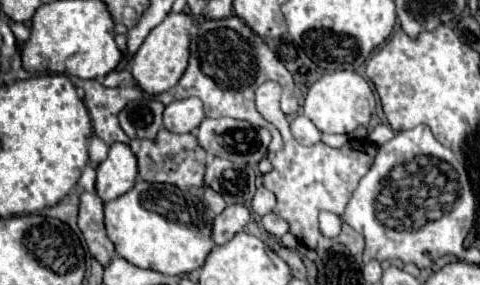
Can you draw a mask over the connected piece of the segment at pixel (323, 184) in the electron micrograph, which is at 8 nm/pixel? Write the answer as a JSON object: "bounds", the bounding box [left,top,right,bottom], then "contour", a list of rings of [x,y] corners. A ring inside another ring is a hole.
{"bounds":[256,82,378,256],"contour":[[[274,82],[262,84],[256,92],[258,112],[280,130],[282,140],[284,140],[284,150],[268,154],[270,162],[272,162],[272,170],[268,174],[264,174],[264,186],[268,190],[272,190],[278,200],[274,214],[288,222],[290,234],[296,236],[296,240],[302,246],[306,246],[310,250],[328,250],[334,244],[344,244],[352,252],[352,256],[358,256],[364,250],[364,240],[362,240],[360,232],[354,232],[354,228],[350,228],[344,222],[340,236],[334,240],[328,240],[316,228],[316,216],[320,210],[330,210],[338,216],[344,214],[344,208],[346,208],[354,188],[358,186],[362,176],[374,164],[378,146],[368,140],[358,140],[358,146],[350,146],[350,148],[330,148],[324,142],[312,144],[312,146],[298,144],[290,134],[288,118],[280,110],[280,94],[282,94],[282,88],[280,88],[280,84],[274,84]]]}

